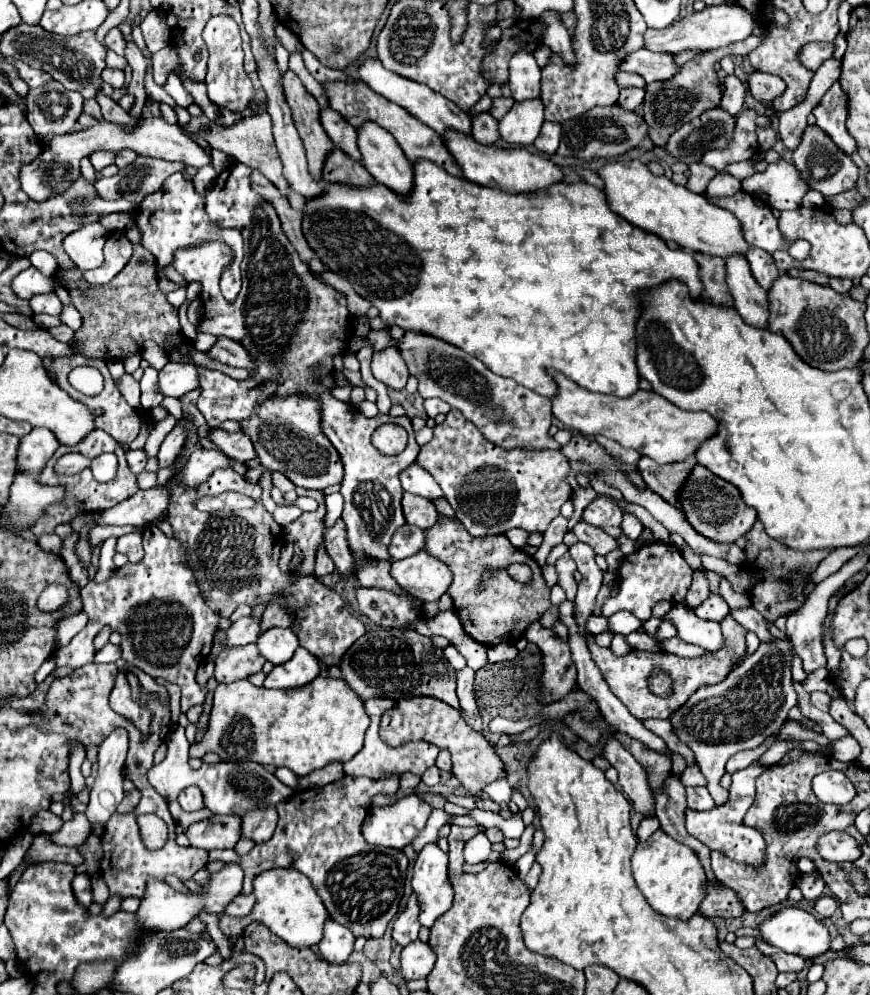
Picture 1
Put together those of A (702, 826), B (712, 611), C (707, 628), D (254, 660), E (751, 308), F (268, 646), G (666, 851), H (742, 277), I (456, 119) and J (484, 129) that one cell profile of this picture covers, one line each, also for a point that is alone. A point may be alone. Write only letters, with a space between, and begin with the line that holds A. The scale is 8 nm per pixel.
A
B
C
D
E H
F
G
I
J

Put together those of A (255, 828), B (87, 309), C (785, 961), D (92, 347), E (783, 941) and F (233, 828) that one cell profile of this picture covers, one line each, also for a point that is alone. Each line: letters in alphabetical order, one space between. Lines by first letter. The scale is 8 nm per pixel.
A
B D
C
E
F

